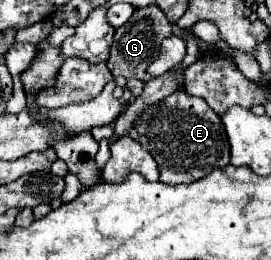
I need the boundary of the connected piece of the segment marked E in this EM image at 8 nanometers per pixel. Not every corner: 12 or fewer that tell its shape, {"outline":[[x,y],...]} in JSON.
{"outline":[[174,91],[128,135],[162,183],[192,183],[230,161],[220,117]]}

